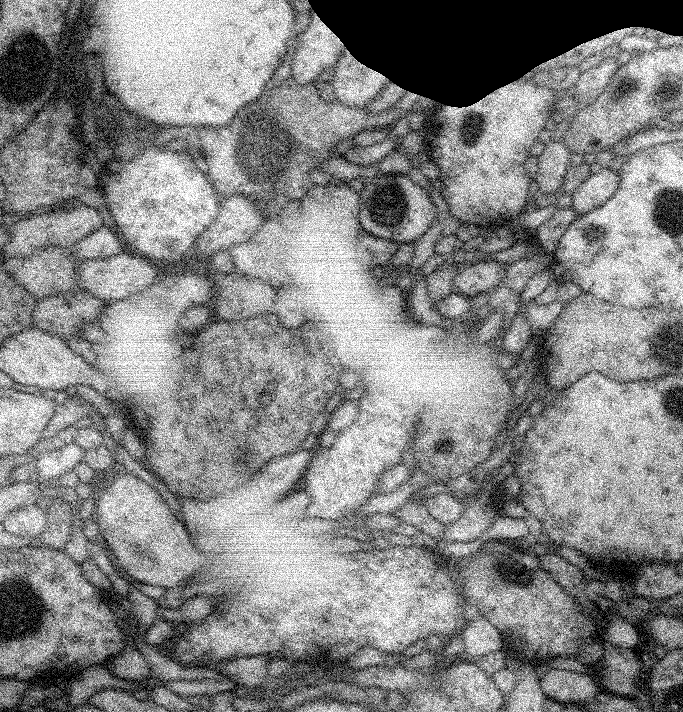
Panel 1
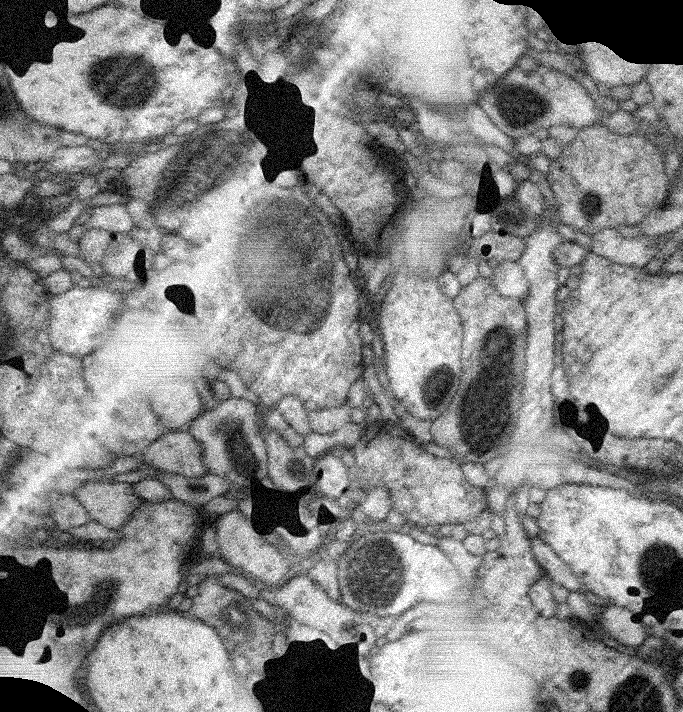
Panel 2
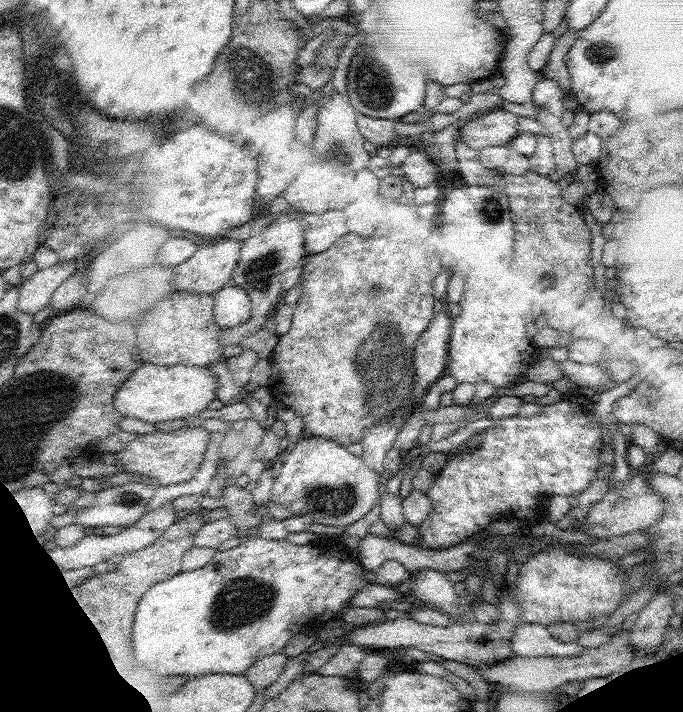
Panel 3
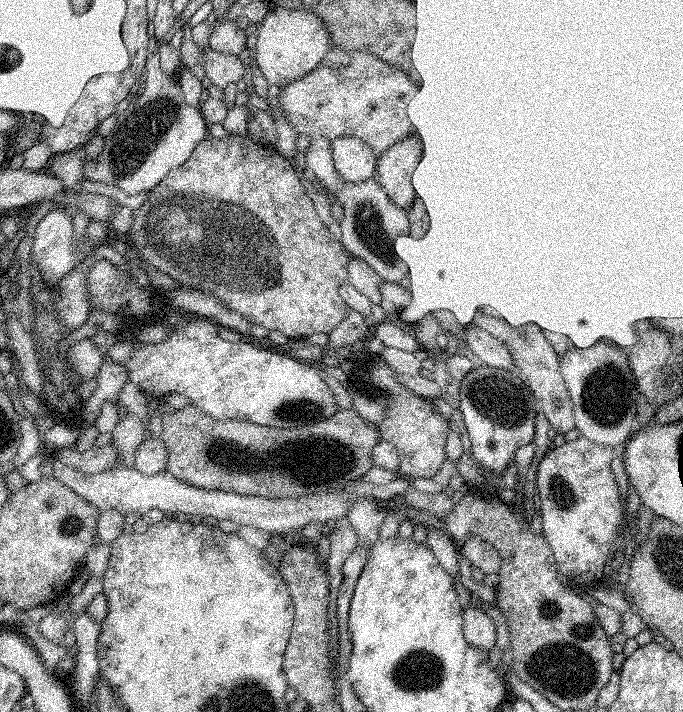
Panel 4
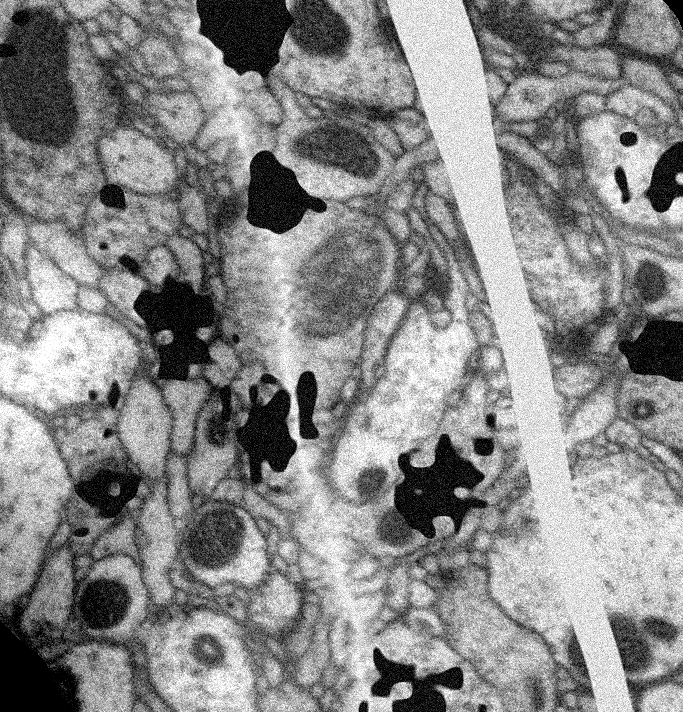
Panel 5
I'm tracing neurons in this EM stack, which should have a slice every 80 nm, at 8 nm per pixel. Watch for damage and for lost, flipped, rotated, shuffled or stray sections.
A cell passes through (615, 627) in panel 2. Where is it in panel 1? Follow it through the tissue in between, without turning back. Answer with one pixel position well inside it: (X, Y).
(597, 189)

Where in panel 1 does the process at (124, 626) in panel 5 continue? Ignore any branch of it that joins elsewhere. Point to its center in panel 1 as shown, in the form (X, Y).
(360, 75)

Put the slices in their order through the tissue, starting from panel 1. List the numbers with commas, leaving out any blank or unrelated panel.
1, 3, 5, 4, 2

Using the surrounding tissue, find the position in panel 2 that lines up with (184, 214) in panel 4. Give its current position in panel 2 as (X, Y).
(269, 239)

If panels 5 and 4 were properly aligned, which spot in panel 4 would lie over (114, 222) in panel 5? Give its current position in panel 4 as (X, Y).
(367, 84)

